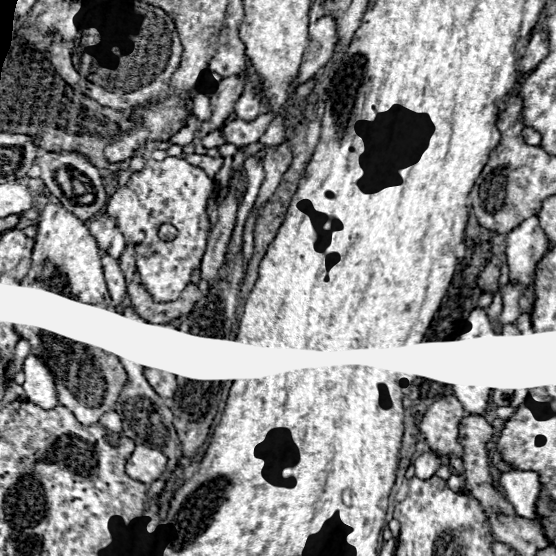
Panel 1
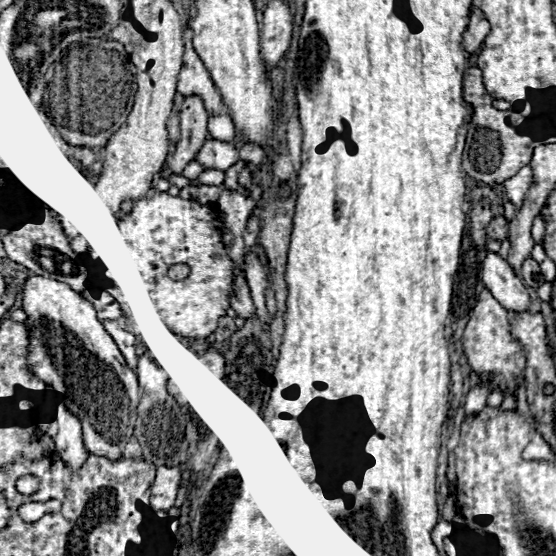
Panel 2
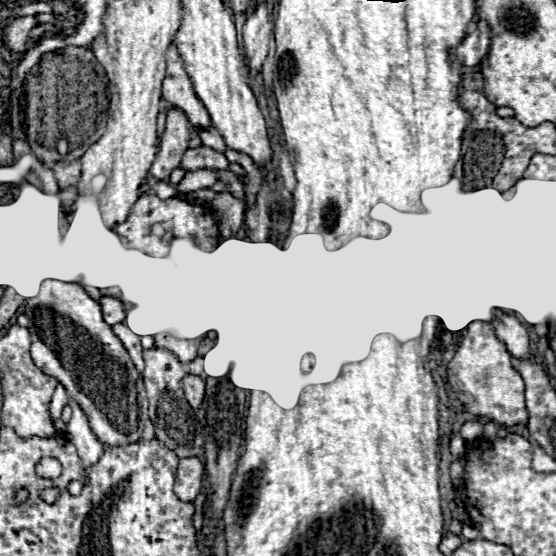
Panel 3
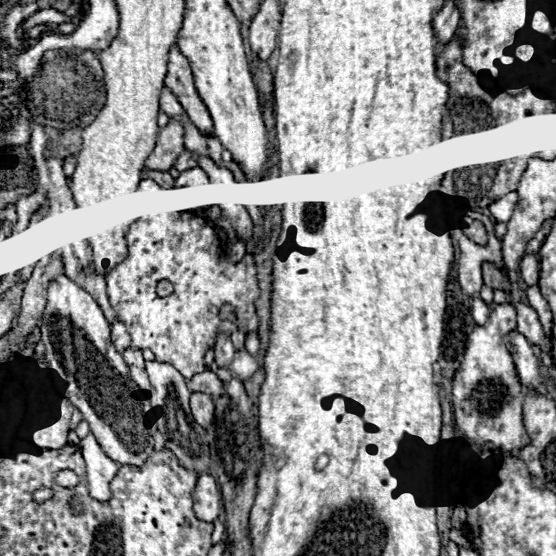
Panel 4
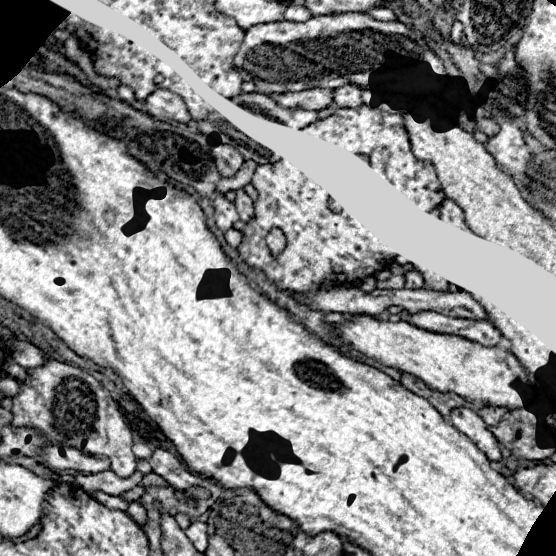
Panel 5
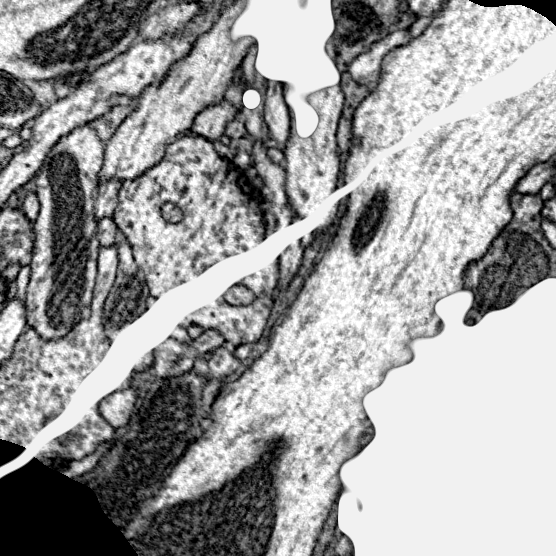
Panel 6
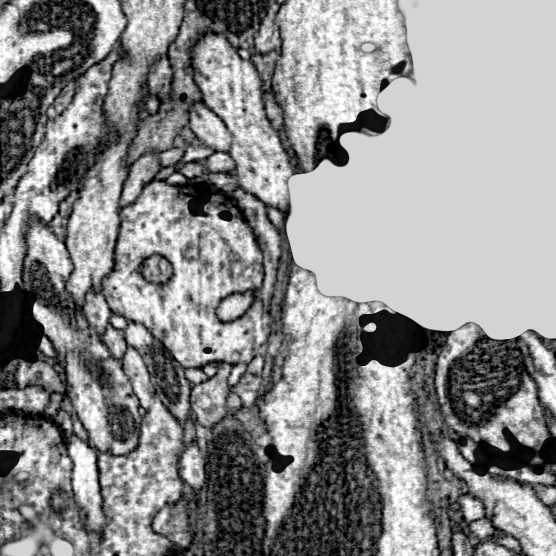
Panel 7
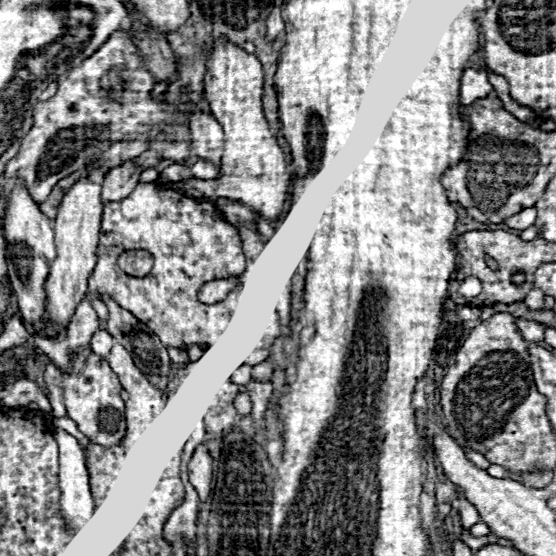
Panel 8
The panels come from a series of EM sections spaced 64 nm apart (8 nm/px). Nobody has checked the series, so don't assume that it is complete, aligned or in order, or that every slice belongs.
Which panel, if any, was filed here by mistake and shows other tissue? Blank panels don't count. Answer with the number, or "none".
none

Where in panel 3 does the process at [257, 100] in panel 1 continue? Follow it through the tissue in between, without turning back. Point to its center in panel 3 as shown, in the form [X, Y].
[211, 138]

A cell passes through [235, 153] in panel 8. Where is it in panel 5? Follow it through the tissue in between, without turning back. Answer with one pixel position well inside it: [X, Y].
[468, 370]

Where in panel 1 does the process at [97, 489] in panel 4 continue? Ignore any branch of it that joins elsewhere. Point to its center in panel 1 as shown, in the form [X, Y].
[39, 387]

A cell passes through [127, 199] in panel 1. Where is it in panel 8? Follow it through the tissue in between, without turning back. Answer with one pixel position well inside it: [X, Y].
[188, 241]

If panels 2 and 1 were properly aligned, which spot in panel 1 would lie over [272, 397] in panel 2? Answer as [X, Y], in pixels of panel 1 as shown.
[222, 427]

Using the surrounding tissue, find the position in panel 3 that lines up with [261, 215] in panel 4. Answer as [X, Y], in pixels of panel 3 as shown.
[273, 204]

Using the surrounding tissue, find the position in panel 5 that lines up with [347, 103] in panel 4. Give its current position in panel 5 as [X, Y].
[365, 446]

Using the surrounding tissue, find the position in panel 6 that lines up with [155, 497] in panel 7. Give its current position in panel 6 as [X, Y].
[54, 396]

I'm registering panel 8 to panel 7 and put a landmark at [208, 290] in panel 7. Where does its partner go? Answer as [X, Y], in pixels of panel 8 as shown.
[190, 278]

